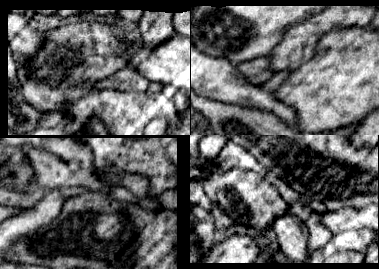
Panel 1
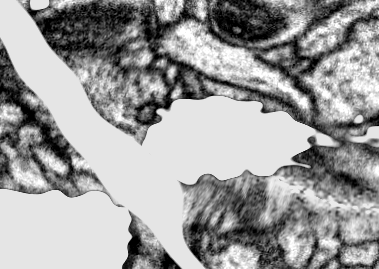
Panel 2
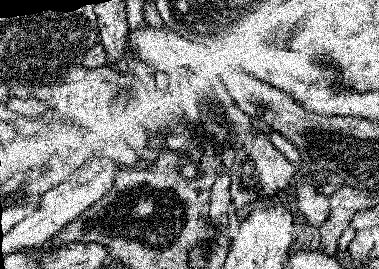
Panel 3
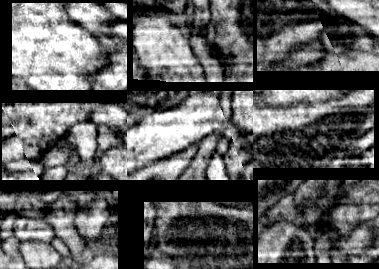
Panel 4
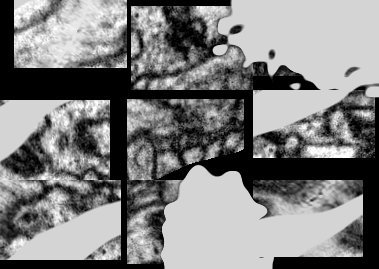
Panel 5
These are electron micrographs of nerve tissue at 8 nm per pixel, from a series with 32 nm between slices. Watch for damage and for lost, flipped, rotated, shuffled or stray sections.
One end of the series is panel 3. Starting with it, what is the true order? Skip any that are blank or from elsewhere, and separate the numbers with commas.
3, 4, 2, 1, 5

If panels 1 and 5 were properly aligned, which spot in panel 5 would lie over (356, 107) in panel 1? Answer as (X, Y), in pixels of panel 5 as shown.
(58, 16)

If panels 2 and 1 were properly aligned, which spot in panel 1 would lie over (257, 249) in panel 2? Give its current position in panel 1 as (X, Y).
(256, 236)

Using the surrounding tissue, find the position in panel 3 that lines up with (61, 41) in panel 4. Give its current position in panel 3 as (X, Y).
(323, 38)

